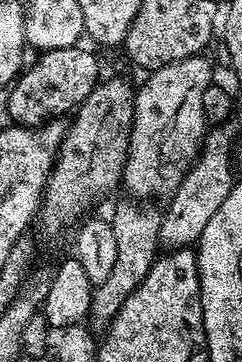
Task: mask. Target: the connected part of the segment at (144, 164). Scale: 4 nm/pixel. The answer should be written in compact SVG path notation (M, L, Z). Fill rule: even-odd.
M180 55L165 66L150 73L143 85L138 85L135 94L135 121L131 127L131 149L127 152L127 161L123 167L122 187L128 188L132 197L144 202L150 201L151 196L169 198L177 190L181 178L191 168L191 164L199 155L203 146L203 137L208 131L209 123L205 110L202 109L202 94L213 84L211 64L206 55Z

